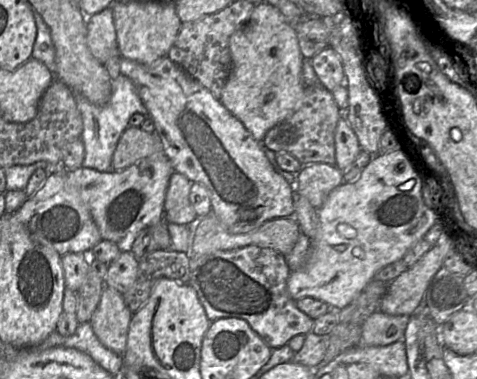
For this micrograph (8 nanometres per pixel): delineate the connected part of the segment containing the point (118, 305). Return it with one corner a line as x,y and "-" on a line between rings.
105,287
90,324
99,341
108,349
123,356
132,312
123,296
111,287

